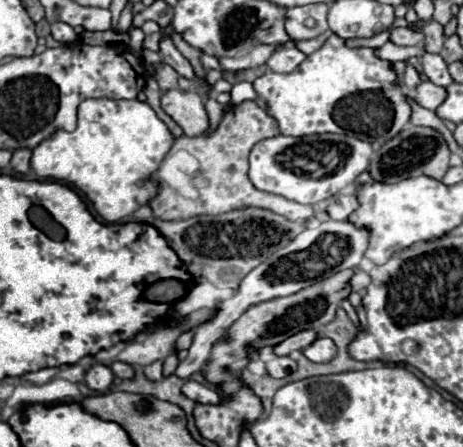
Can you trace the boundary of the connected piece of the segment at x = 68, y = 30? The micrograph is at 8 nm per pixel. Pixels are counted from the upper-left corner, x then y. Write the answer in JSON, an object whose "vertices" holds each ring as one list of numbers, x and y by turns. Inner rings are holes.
{"vertices":[[53,23,51,25,51,35,57,41,63,41,63,43,73,43,77,39,75,29,71,25,67,25,67,23]]}

